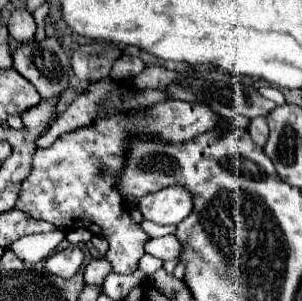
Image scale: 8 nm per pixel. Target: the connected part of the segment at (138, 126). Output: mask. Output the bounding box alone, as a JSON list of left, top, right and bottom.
[17,101,219,273]

